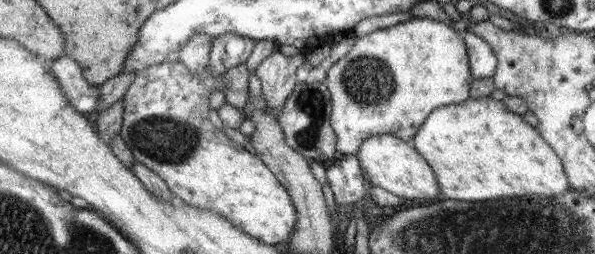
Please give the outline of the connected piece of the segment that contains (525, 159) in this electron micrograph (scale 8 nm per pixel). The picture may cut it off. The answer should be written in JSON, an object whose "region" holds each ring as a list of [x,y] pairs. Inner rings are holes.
{"region":[[[493,98],[467,99],[463,104],[455,104],[455,106],[447,106],[447,108],[439,108],[439,112],[435,112],[435,116],[431,116],[431,120],[427,120],[427,124],[423,124],[423,128],[417,136],[410,142],[423,155],[427,164],[431,168],[435,168],[434,173],[439,178],[439,188],[443,188],[441,198],[453,198],[453,200],[495,200],[495,198],[521,198],[521,196],[553,196],[553,194],[563,194],[570,189],[569,180],[565,173],[565,165],[562,163],[561,157],[556,153],[546,140],[538,133],[538,130],[523,121],[523,118],[502,103],[501,100]]]}

